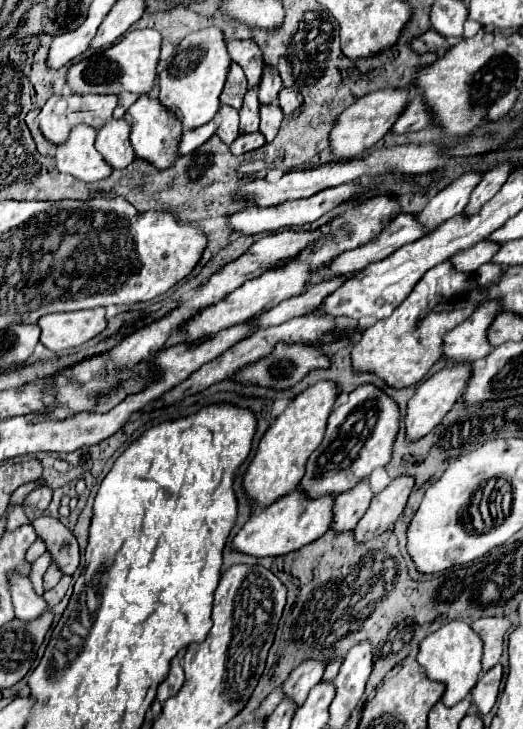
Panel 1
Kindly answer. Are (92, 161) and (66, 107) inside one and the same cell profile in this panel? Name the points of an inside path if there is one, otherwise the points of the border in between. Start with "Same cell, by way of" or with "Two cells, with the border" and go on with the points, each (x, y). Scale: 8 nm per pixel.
Two cells, with the border (54, 146), (63, 144), (68, 139), (70, 130), (78, 124), (86, 124), (86, 126), (91, 126), (97, 131)

